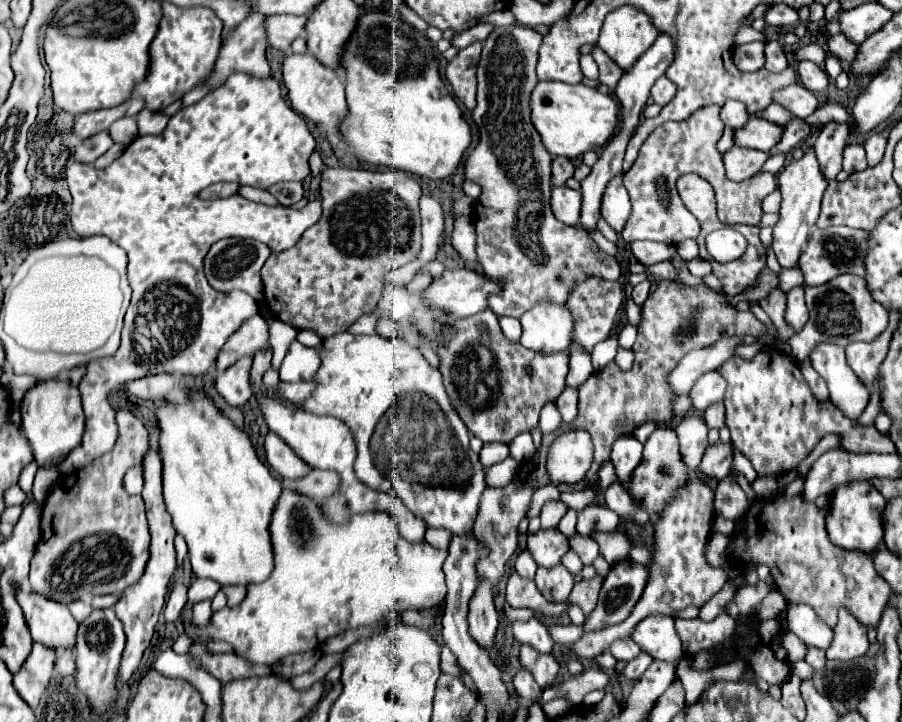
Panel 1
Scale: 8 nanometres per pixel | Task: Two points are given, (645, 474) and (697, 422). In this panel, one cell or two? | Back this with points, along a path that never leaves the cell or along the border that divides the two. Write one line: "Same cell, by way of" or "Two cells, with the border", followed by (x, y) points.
Two cells, with the border (674, 425), (679, 437), (681, 458), (693, 474)

